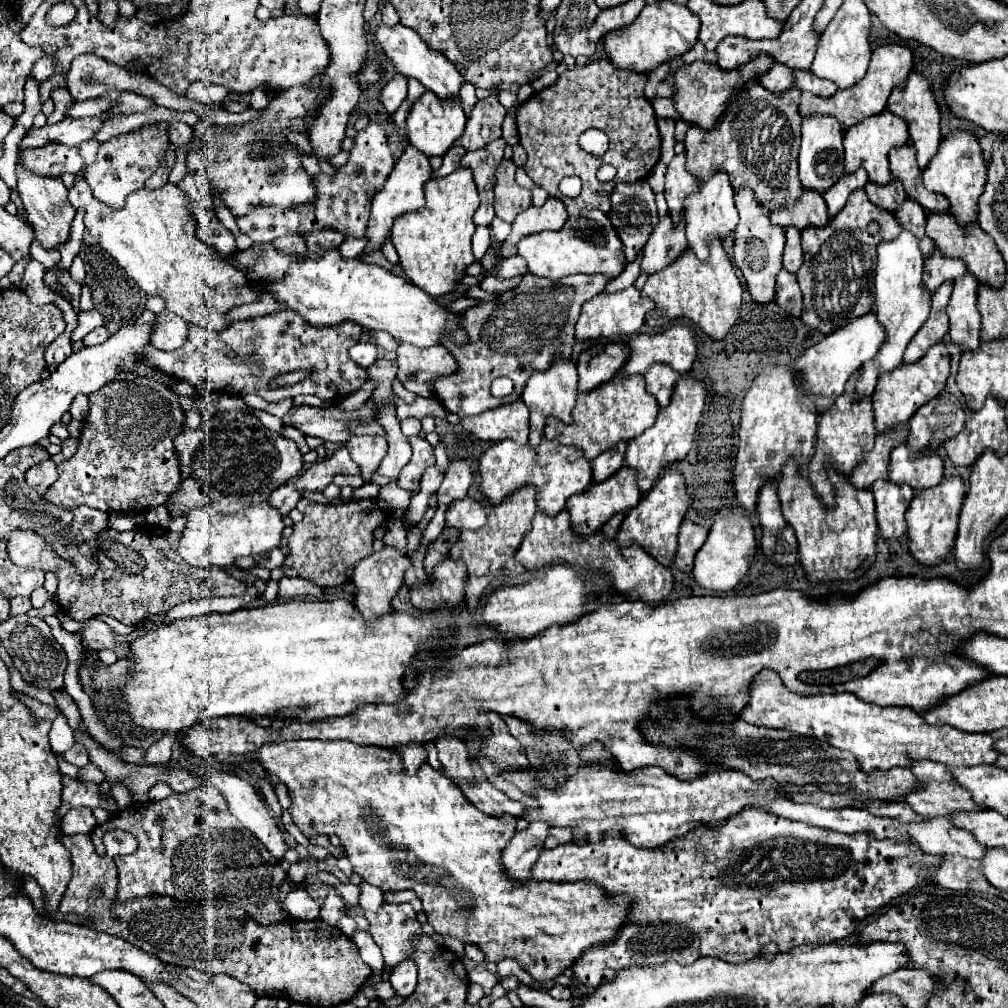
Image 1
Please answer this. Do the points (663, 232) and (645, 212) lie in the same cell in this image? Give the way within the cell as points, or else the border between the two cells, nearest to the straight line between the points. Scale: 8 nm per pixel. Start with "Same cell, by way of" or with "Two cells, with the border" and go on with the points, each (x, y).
Two cells, with the border (643, 250), (644, 245), (646, 245), (646, 243), (648, 242), (651, 230), (658, 224), (659, 216)

